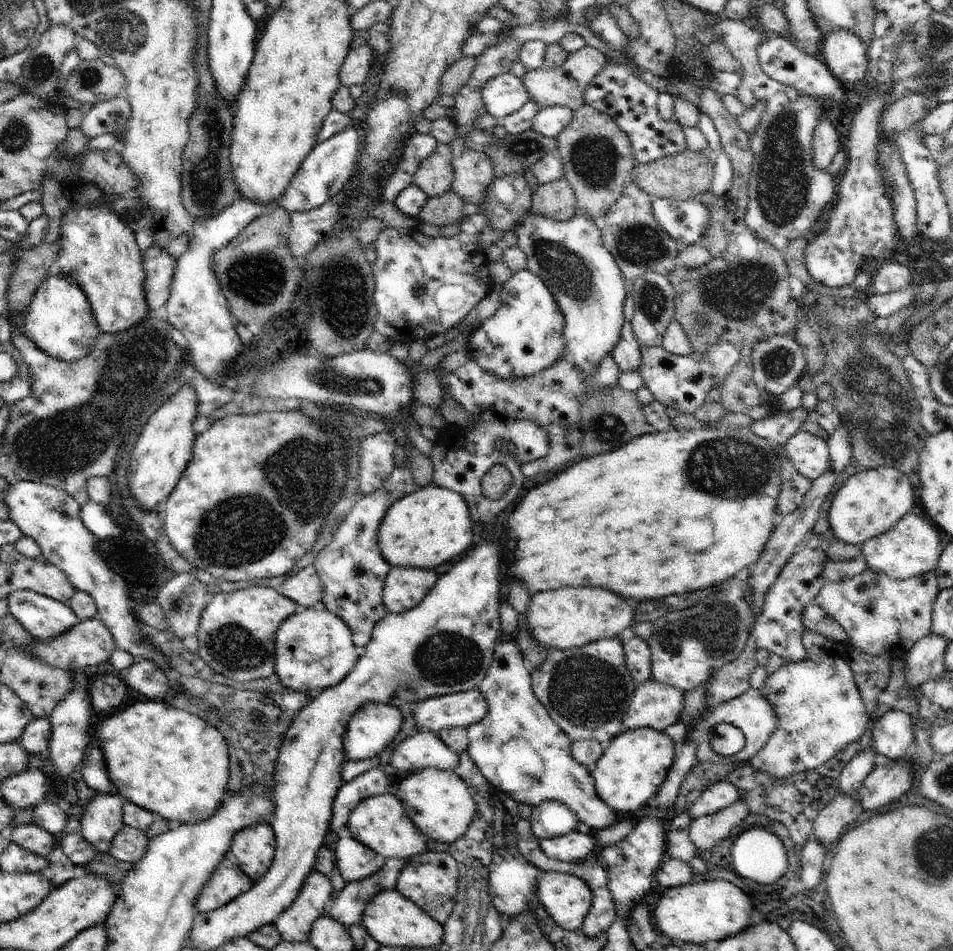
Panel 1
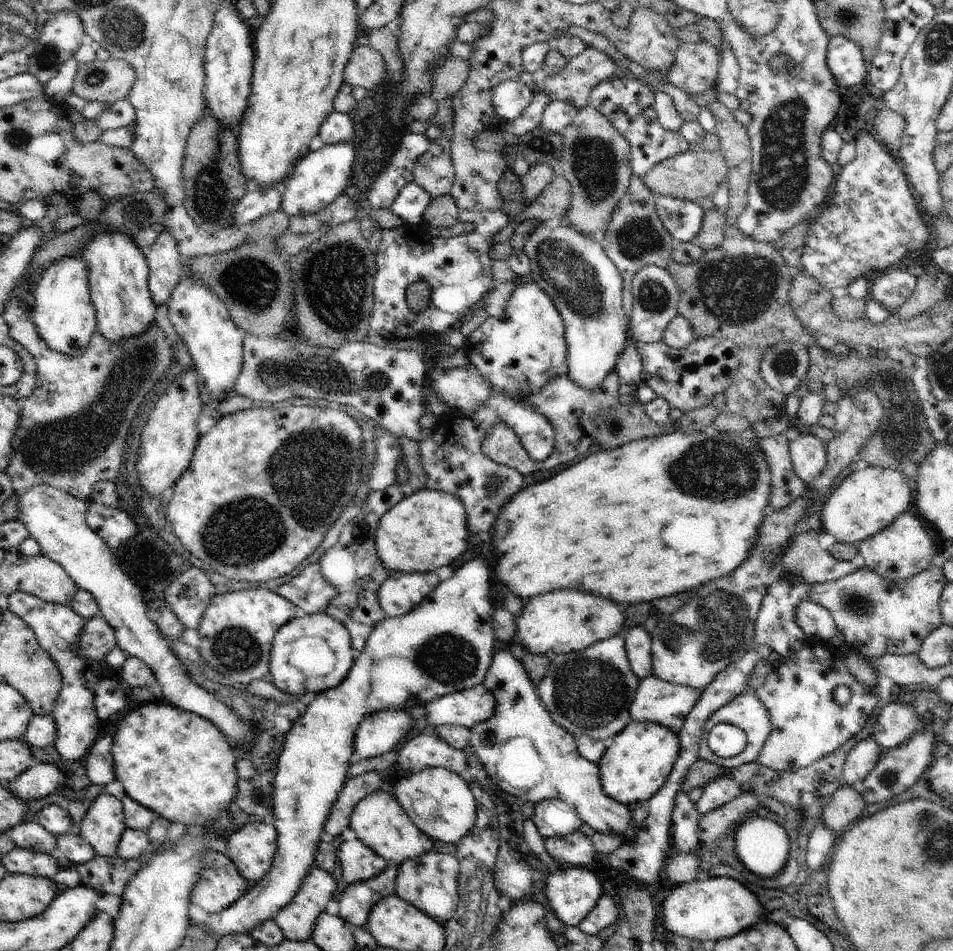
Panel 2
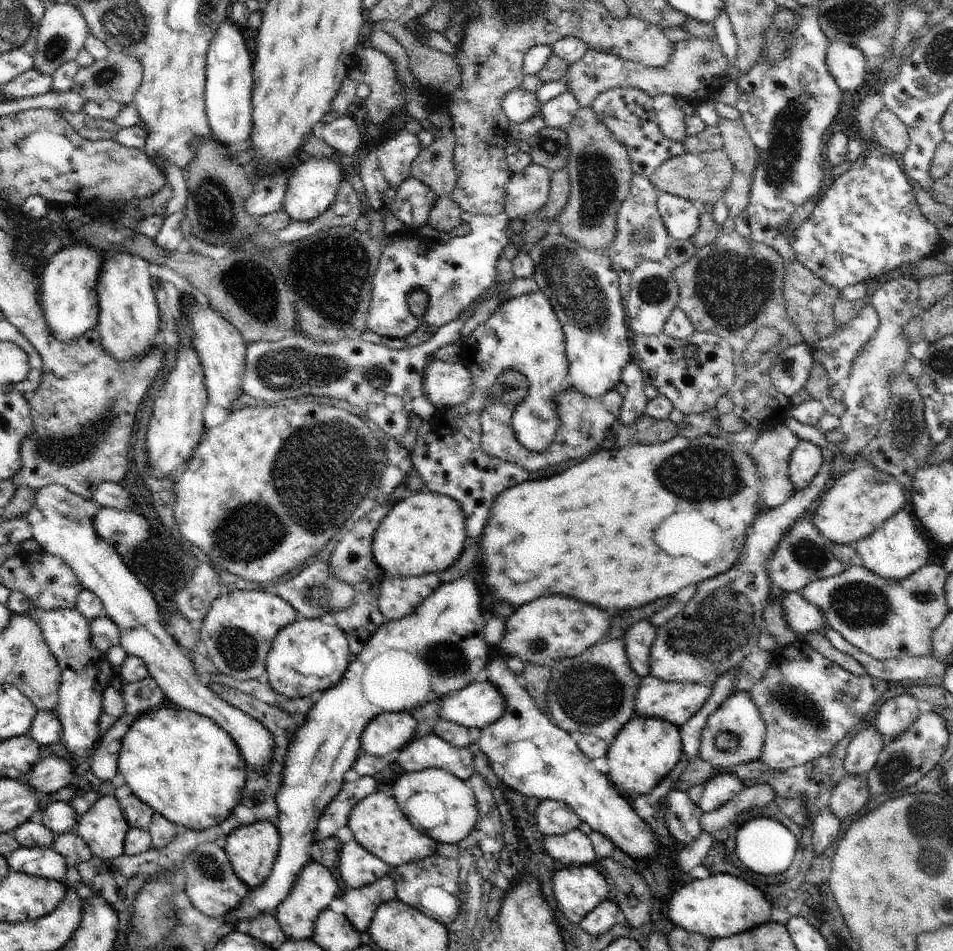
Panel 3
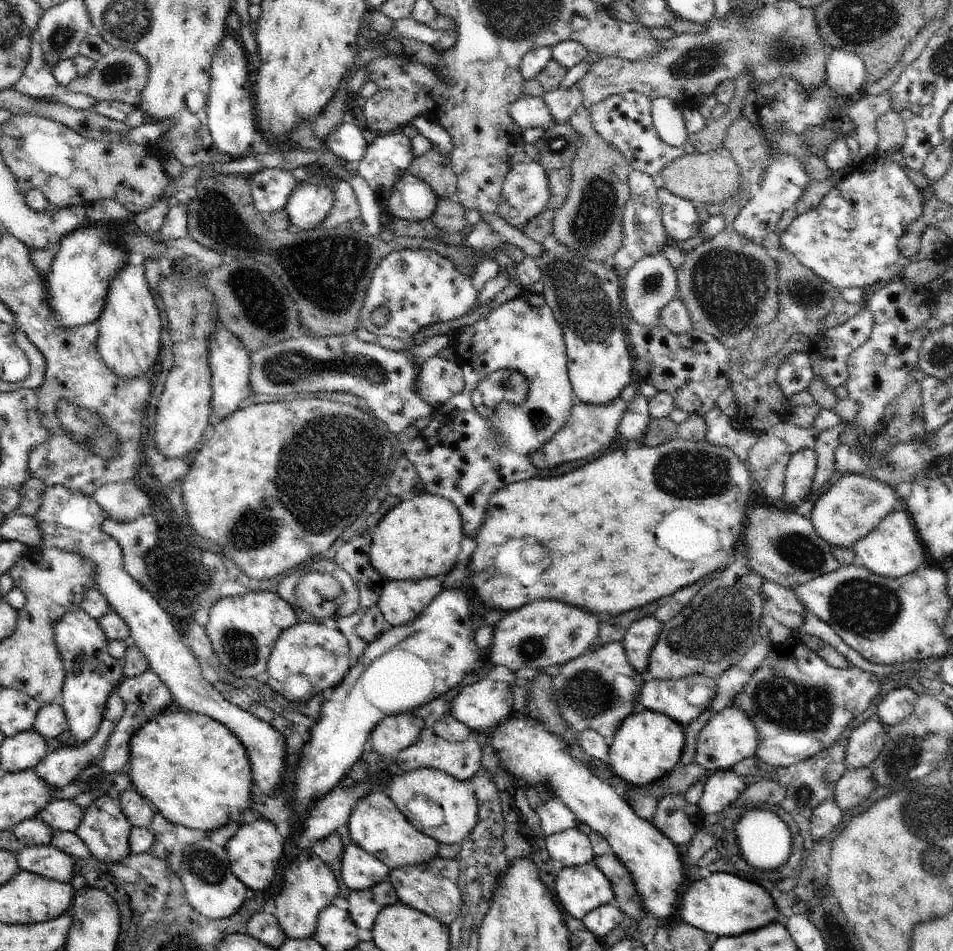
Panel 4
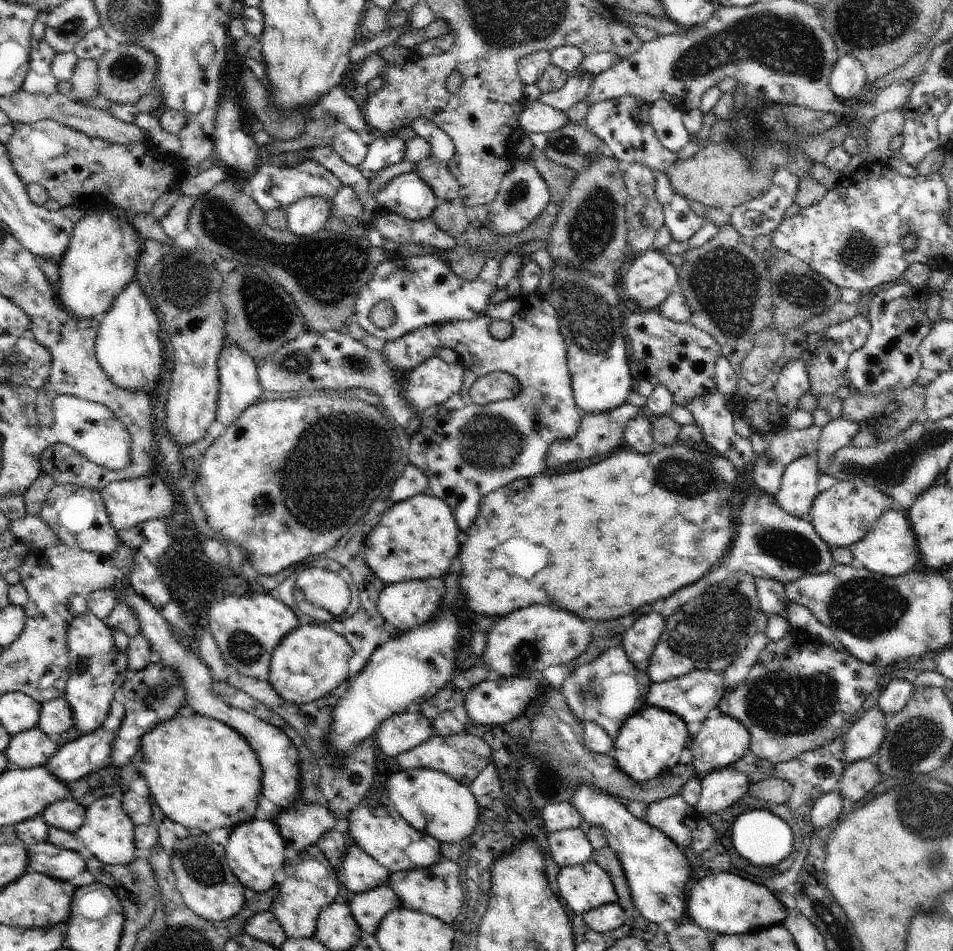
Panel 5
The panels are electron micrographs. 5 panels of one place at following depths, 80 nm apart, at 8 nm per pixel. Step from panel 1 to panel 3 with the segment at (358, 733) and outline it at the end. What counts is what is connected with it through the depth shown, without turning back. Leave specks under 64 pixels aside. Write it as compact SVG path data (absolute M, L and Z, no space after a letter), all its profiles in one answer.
M387 711L370 720L360 738L360 750L374 756L384 756L393 750L401 750L414 739L416 728L418 722L411 713Z

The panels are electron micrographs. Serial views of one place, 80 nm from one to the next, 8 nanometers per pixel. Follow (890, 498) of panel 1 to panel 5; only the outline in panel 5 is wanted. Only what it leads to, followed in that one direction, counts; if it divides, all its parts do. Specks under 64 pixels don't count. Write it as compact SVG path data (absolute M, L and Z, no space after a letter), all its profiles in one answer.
M842 480L815 497L809 514L812 527L829 547L850 547L870 532L890 500L884 492L862 480Z

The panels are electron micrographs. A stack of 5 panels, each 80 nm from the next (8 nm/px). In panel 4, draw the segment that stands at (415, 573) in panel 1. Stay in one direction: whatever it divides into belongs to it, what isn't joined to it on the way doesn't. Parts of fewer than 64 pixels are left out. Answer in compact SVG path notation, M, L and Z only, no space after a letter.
M442 576L423 580L386 581L382 586L378 609L386 623L404 626L416 620L420 612L444 589Z

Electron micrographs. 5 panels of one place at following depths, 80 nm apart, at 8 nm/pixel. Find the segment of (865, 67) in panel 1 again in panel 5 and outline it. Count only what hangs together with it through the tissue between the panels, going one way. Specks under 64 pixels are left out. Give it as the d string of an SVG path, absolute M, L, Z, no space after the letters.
M841 55L832 72L829 86L832 93L840 100L859 98L866 85L866 70L862 62L854 56Z

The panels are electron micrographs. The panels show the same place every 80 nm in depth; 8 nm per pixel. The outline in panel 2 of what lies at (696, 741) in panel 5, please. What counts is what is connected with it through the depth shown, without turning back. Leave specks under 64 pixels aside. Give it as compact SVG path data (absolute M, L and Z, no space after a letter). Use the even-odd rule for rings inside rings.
M748 688L744 690L744 692L740 692L739 696L736 698L732 698L728 702L728 704L724 704L722 708L718 708L716 712L714 712L708 721L705 723L703 732L702 732L702 740L700 742L699 749L699 758L707 760L711 763L716 763L720 765L724 770L728 771L733 768L738 768L743 764L748 764L757 760L760 754L760 750L764 747L766 740L768 740L768 736L770 736L770 732L772 732L772 722L770 722L770 716L768 716L768 708L764 706L762 700L758 698L757 692L752 688ZM716 724L732 724L733 726L738 726L740 730L744 730L746 732L747 742L746 747L740 754L737 754L733 757L719 757L717 754L713 754L708 751L707 739L708 734L710 734L710 730L716 726Z

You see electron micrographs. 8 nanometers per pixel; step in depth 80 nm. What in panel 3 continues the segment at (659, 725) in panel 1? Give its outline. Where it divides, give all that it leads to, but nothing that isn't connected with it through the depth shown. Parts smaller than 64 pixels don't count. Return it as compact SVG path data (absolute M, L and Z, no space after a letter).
M646 676L641 680L636 692L634 700L635 714L644 718L660 718L666 720L670 724L680 728L698 712L702 710L704 702L708 700L708 696L712 694L712 685L706 684L688 684L688 683L668 683L664 680L659 680L654 676Z

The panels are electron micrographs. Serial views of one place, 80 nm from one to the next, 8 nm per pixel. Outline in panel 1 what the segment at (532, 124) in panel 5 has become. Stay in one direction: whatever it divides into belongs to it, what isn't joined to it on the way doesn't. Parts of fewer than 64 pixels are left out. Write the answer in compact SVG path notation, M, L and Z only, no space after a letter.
M510 73L494 76L482 88L482 102L486 112L500 120L518 112L529 101L530 96L522 79Z

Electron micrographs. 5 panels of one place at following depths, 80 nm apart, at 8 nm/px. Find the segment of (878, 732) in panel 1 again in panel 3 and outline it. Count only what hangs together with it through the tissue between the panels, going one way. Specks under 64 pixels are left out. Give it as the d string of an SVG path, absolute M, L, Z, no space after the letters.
M900 694L884 702L873 722L874 728L886 742L904 734L918 720L918 700L912 694Z

